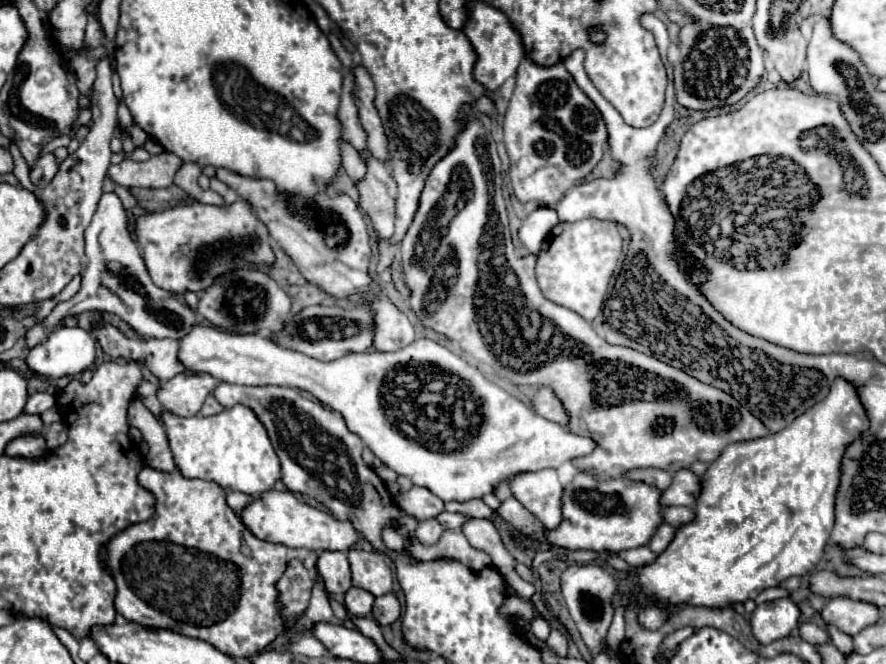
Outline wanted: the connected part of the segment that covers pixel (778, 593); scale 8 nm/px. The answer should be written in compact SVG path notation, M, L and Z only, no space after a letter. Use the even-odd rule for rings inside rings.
M773 587L773 589L767 589L763 591L755 601L757 603L767 603L767 601L775 601L775 599L783 599L783 597L789 597L791 593L789 591L783 591L781 587Z

